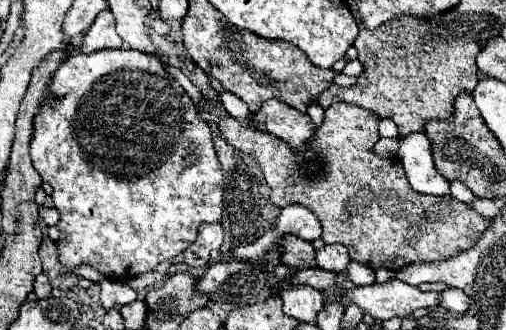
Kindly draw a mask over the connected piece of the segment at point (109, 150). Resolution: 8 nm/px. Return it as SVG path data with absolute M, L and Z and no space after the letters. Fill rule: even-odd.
M104 49L98 53L76 53L70 55L54 73L48 91L54 93L56 101L52 105L44 105L40 113L34 117L34 137L30 141L30 157L34 163L34 169L40 173L42 181L52 185L52 201L54 207L60 213L58 229L60 239L56 241L60 263L74 271L80 265L94 267L102 277L116 279L116 281L128 281L132 277L138 277L142 273L152 271L158 263L168 261L182 253L194 239L200 223L220 223L222 221L222 195L224 195L224 179L222 179L222 167L218 163L214 145L212 145L212 131L208 121L202 119L196 105L192 105L190 97L184 93L184 89L178 85L176 79L172 79L158 57L140 53L136 49Z

